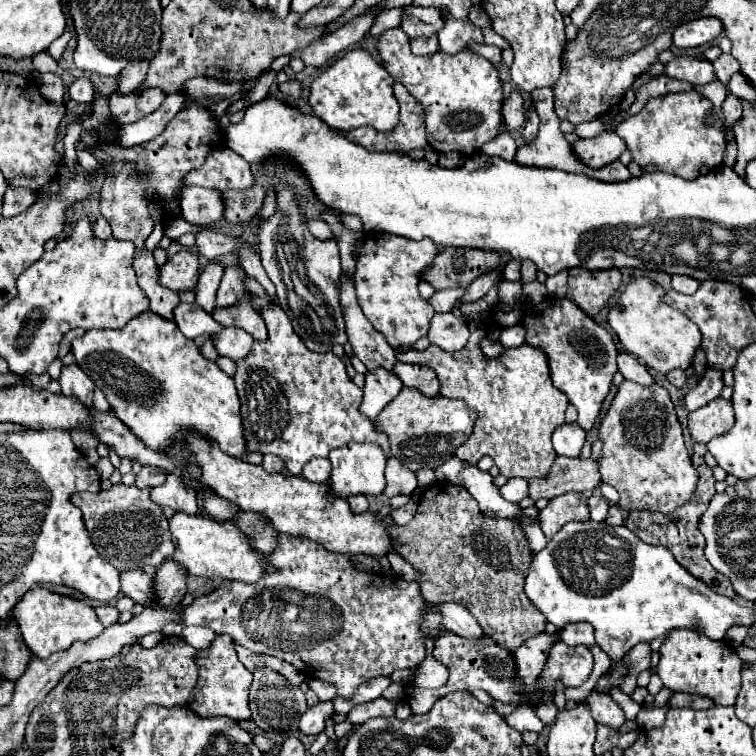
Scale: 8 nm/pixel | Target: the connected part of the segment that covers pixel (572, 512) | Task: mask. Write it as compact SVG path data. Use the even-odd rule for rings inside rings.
M562 494L548 502L544 510L540 510L540 528L548 538L552 538L564 524L574 520L588 520L588 504L584 494Z

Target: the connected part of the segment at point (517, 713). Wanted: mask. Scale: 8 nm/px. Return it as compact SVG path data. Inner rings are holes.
M520 706L520 708L516 708L512 714L506 716L506 720L508 720L510 728L516 728L516 730L520 730L520 732L530 730L530 732L540 734L540 732L544 730L542 720L536 716L534 708L530 708L530 706Z

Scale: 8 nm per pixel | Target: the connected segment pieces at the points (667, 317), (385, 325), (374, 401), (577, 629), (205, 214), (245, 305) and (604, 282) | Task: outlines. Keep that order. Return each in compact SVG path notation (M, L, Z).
M640 276L626 286L626 290L620 294L618 302L606 316L624 350L662 374L668 374L674 368L686 370L692 364L696 348L702 344L698 326L690 322L684 312L664 304L662 296L665 293L664 288L654 284L648 276Z
M366 234L364 238L354 274L358 302L368 322L380 334L384 334L386 342L392 348L410 346L418 338L428 334L434 308L418 294L418 274L420 270L424 270L424 266L432 262L436 254L438 246L430 238L424 238L420 242L412 242L410 238L400 238L392 234Z
M384 368L368 370L360 412L366 414L370 420L374 420L382 412L382 408L398 396L400 390L402 390L402 382L394 372Z
M586 622L580 624L572 624L572 626L564 626L564 630L560 632L560 640L568 646L594 646L594 638L592 638L592 626L588 626Z
M188 186L182 190L180 208L182 208L182 218L196 226L214 224L224 216L220 206L220 192L198 186Z
M240 298L234 306L226 306L226 308L216 308L212 312L212 318L222 324L222 326L236 326L246 330L248 334L252 334L256 340L264 340L268 334L264 320L260 318L260 314L252 308L248 298Z
M618 268L608 270L568 270L568 298L572 298L586 314L596 316L608 298L620 288L622 274Z

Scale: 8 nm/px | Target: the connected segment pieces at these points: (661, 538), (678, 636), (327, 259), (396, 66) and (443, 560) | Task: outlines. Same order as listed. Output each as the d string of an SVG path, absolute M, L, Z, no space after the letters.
M694 442L692 464L694 464L694 468L696 468L700 480L698 480L696 492L692 494L692 498L690 498L684 506L676 508L676 510L670 512L670 514L650 512L650 510L644 510L644 512L642 512L642 510L634 510L634 512L628 514L626 526L628 526L634 534L638 534L644 542L668 548L668 550L674 554L674 558L680 562L680 566L684 566L684 568L686 568L692 576L696 576L698 580L706 582L706 586L710 586L716 594L722 594L722 596L736 596L736 592L732 590L732 584L728 582L728 578L724 578L722 574L718 574L718 572L710 566L710 562L704 558L704 536L700 534L700 530L698 530L698 526L696 526L696 522L698 522L700 516L704 514L704 510L706 510L710 498L716 494L716 490L714 490L714 482L716 482L716 480L714 480L714 476L712 476L712 470L710 470L710 468L706 466L706 462L704 462L704 454L706 454L706 452L708 452L708 450L706 450L706 444Z
M672 630L660 646L660 662L654 672L672 692L698 694L718 706L734 706L740 690L740 664L742 660L724 640L710 640L694 630Z
M278 186L278 208L280 208L280 212L276 212L272 218L264 220L264 222L262 222L262 226L260 226L260 232L258 232L262 266L264 266L266 274L268 274L268 278L270 278L270 280L274 282L274 286L276 286L276 292L278 292L278 304L284 308L284 312L286 312L286 314L288 314L288 318L292 320L292 326L294 326L296 334L302 338L302 342L306 344L306 348L308 348L308 350L316 350L316 352L330 352L334 344L346 344L346 340L348 340L348 338L346 338L344 314L342 314L342 306L340 306L340 274L342 274L342 270L340 270L340 254L338 254L338 244L336 244L334 240L318 240L318 238L314 238L314 236L308 232L306 224L302 224L304 214L302 214L302 212L300 212L300 208L296 206L294 192L292 192L292 190L288 190L288 188L284 188L284 186Z
M396 26L386 30L376 44L386 72L400 80L408 92L422 104L428 144L436 152L460 152L472 156L480 152L482 144L500 134L503 115L502 82L496 68L480 54L464 48L456 54L434 52L428 56L416 56L410 50L408 34Z
M436 482L434 486L426 488L422 492L414 518L406 526L392 524L390 536L394 540L396 552L406 562L410 562L416 572L420 572L416 584L420 586L420 594L426 602L460 602L470 610L486 636L496 638L500 646L512 652L524 640L544 632L544 618L540 618L540 614L532 610L532 604L528 604L528 598L524 598L524 574L528 570L528 560L532 560L532 554L528 554L528 542L522 524L514 520L486 518L484 514L480 514L476 500L468 494L466 488L448 482Z

